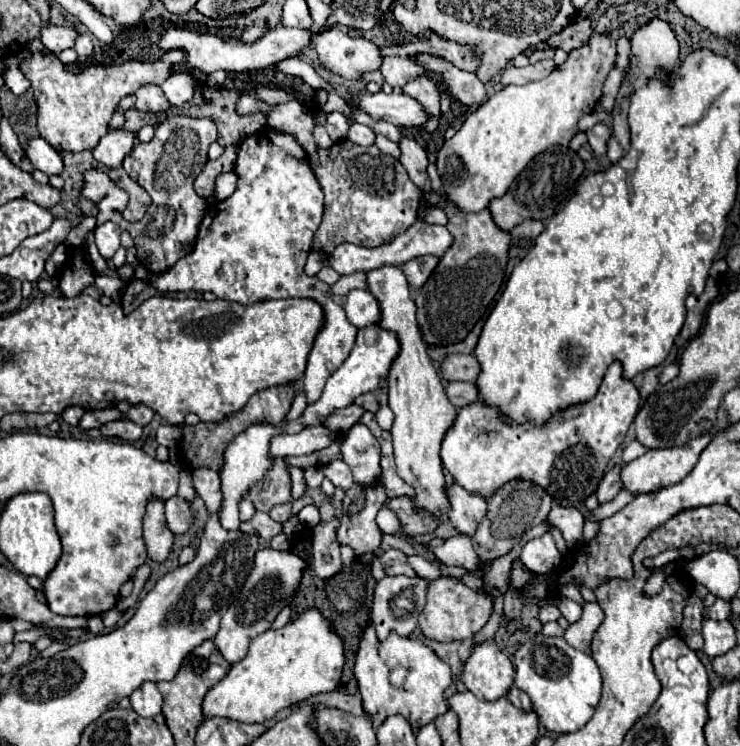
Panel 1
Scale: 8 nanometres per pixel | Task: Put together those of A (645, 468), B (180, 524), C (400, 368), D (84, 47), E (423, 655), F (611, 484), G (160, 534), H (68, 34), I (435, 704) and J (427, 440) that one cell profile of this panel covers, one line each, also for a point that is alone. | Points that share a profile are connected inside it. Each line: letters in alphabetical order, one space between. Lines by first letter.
A
B
C J
D
E I
F
G
H

